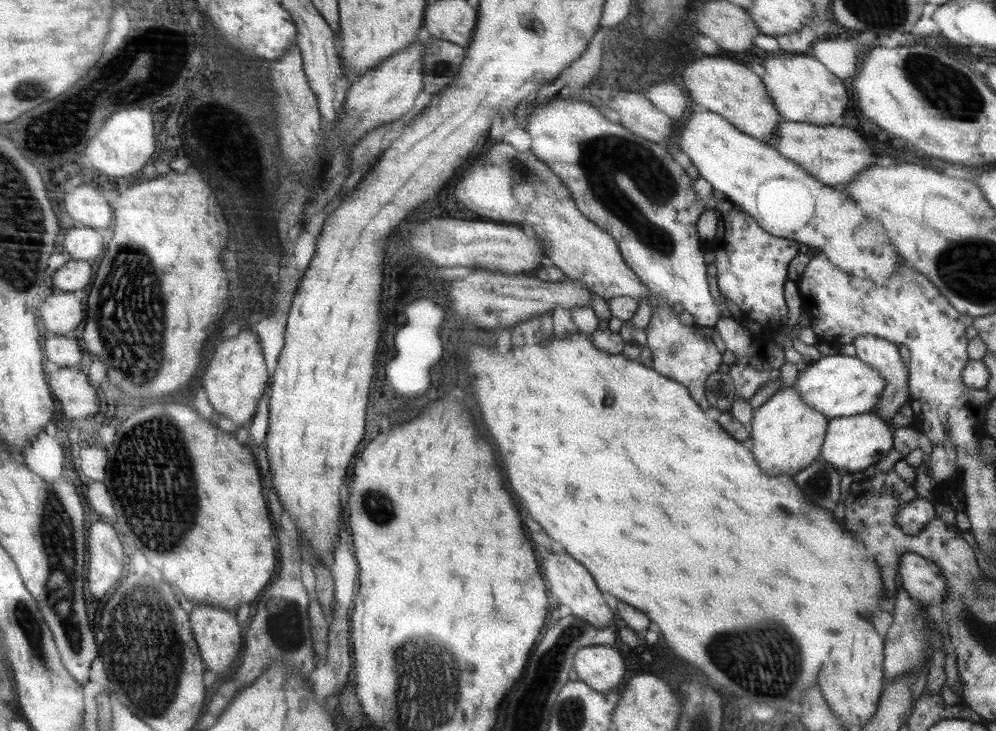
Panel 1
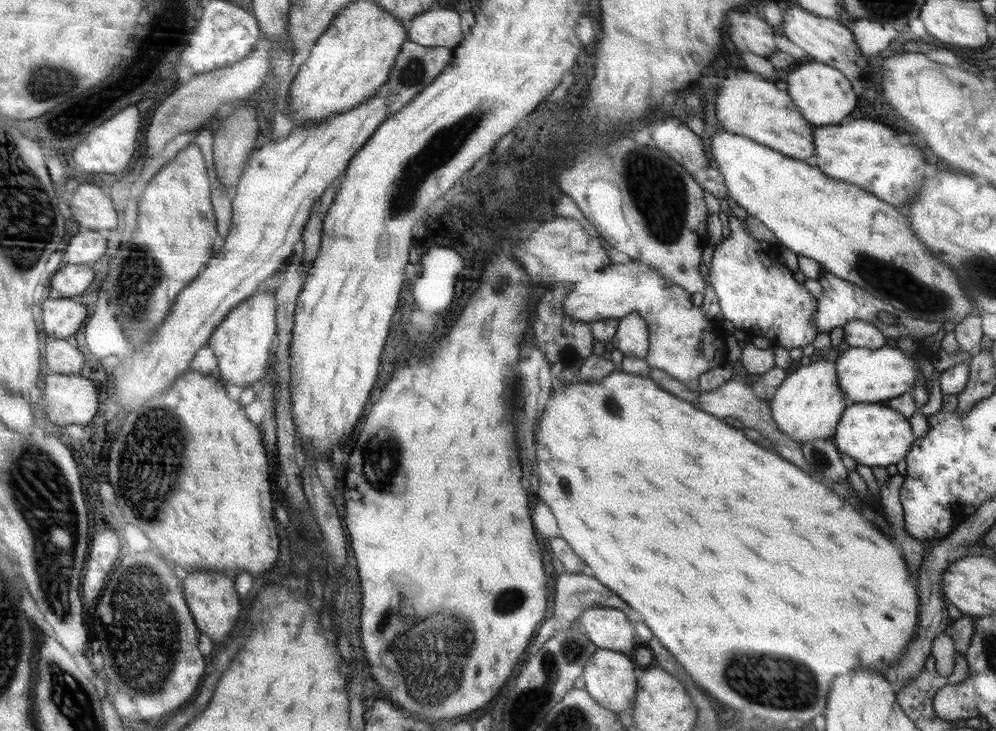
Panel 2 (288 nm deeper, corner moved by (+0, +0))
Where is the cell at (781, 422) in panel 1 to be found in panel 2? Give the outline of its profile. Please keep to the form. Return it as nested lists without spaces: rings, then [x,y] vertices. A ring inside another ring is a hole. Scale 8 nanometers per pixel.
[[[813,362],[807,366],[799,366],[795,372],[787,374],[787,378],[783,380],[783,384],[777,388],[777,392],[769,402],[771,416],[779,432],[787,434],[801,446],[803,442],[811,442],[815,438],[823,440],[831,438],[847,406],[849,402],[847,398],[843,398],[843,390],[837,382],[835,362]]]

